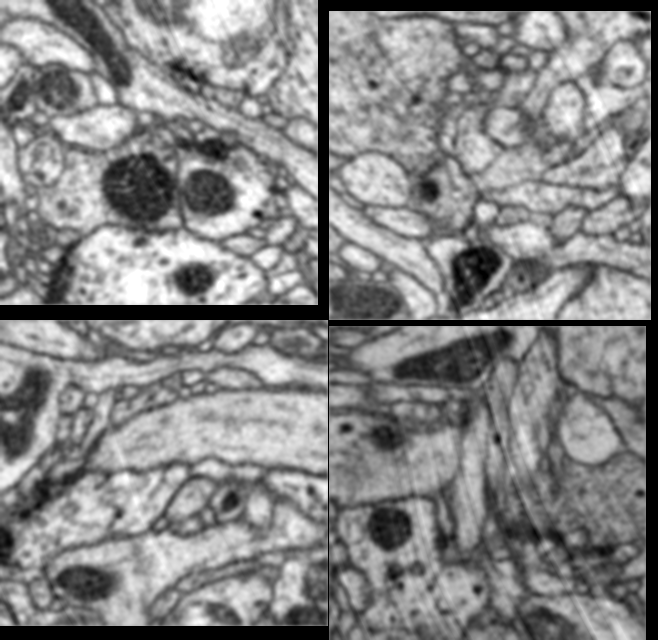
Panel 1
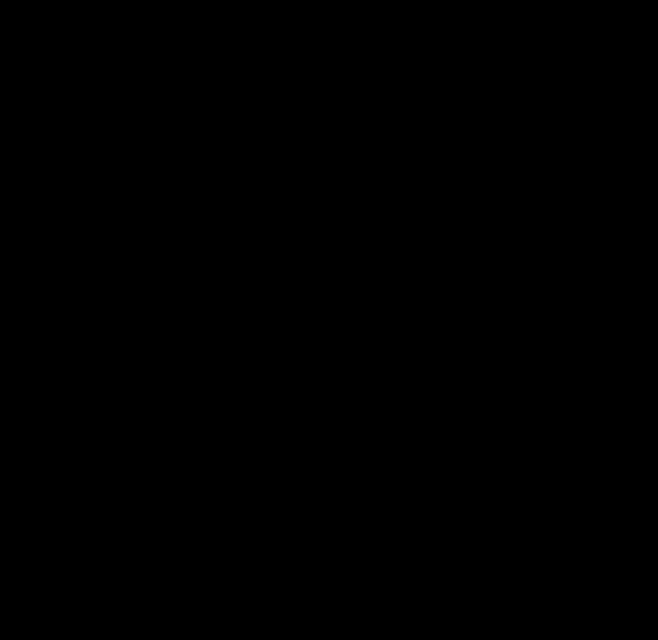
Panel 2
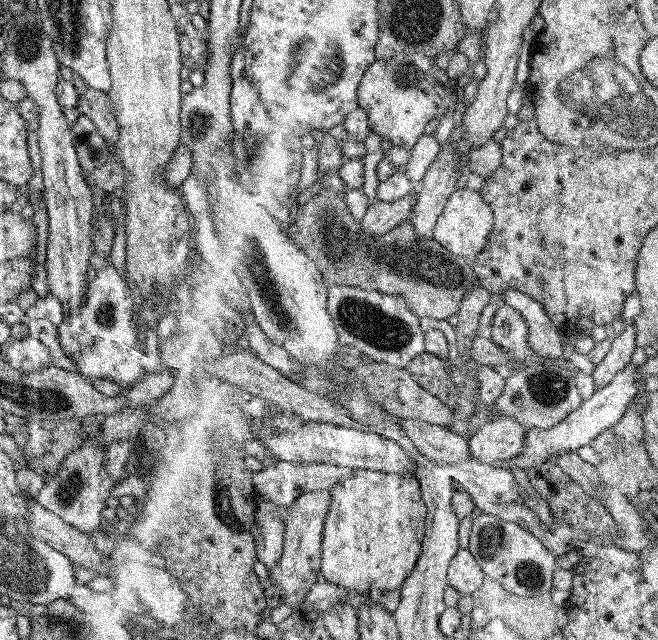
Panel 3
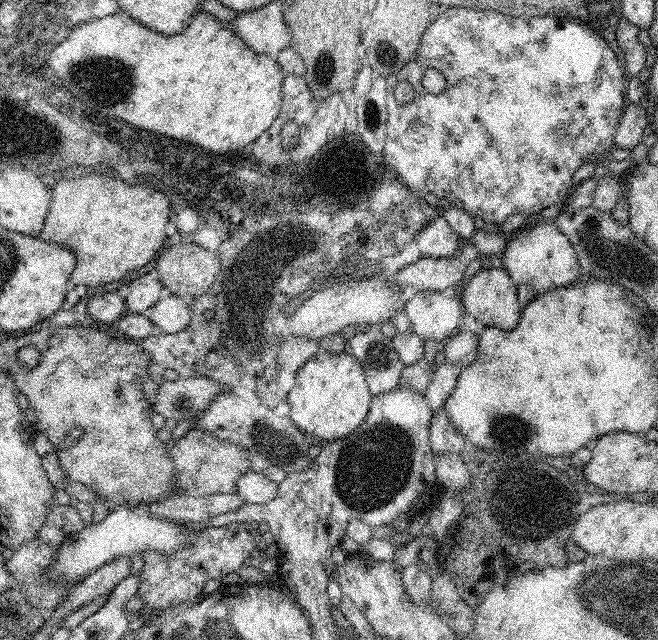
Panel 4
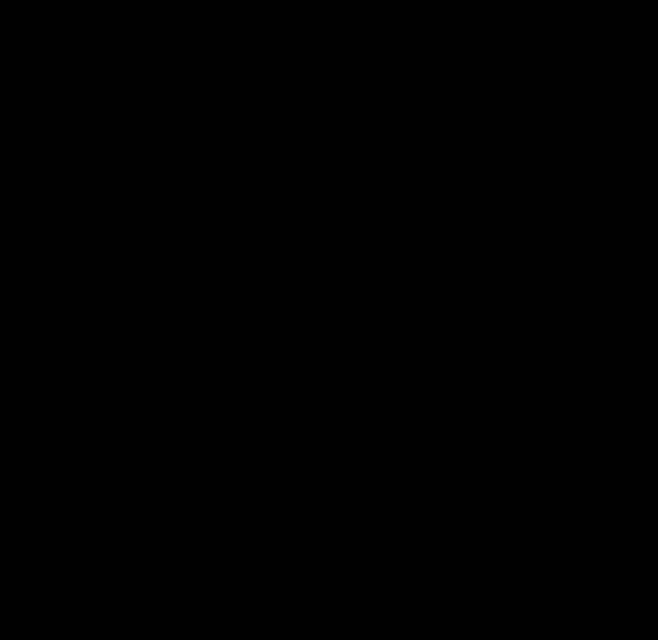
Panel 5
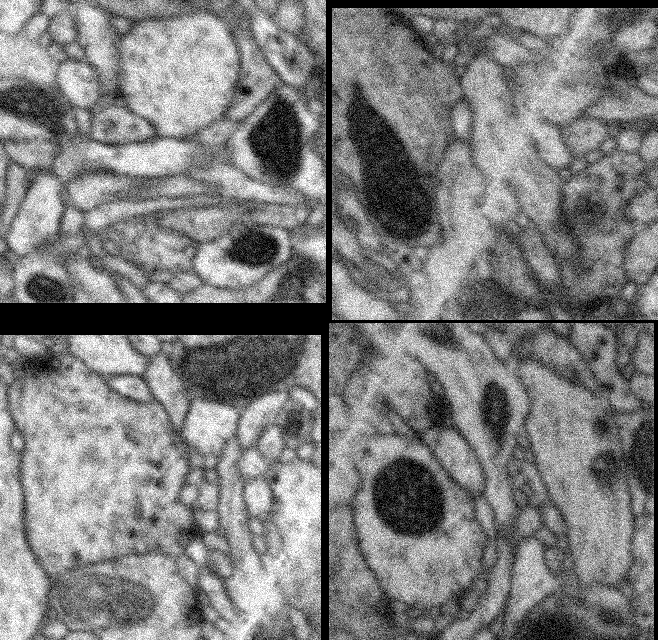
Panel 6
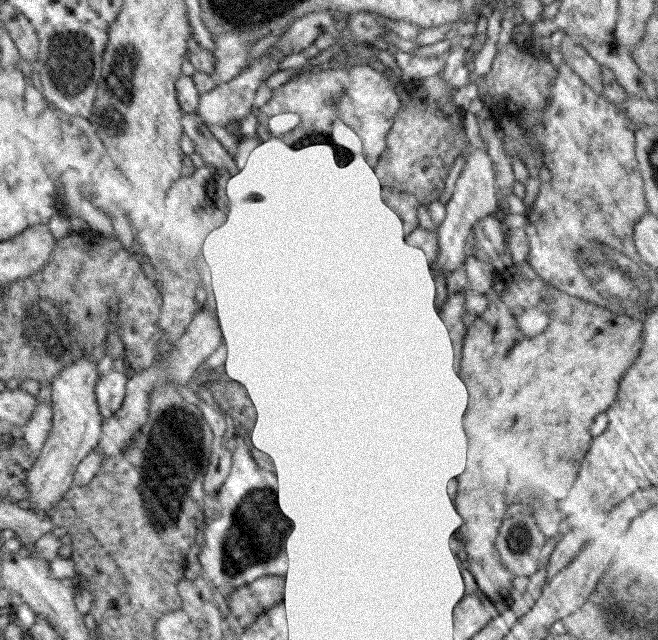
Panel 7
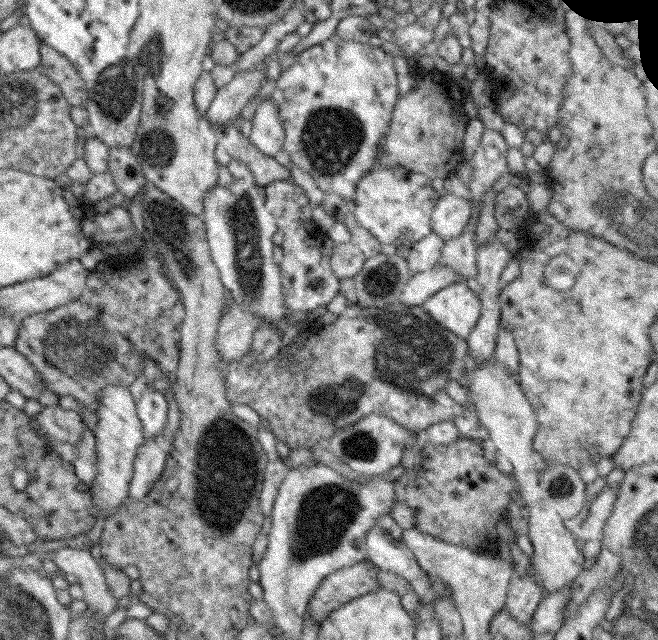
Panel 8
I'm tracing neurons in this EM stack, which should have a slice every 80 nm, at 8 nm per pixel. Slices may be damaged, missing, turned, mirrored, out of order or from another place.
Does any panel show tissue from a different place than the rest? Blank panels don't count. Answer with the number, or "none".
4

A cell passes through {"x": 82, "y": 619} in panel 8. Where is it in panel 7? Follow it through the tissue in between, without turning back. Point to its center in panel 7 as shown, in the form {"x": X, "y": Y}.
{"x": 7, "y": 517}

